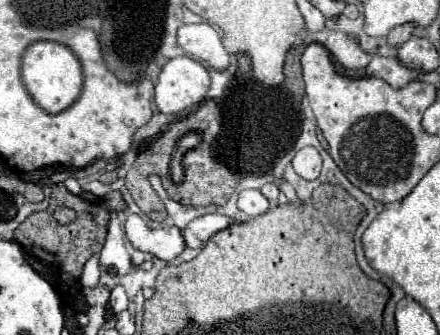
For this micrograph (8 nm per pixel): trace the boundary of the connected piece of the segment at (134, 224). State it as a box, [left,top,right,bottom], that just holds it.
[126,214,186,262]

